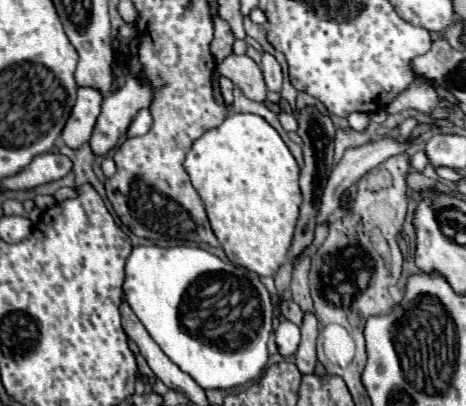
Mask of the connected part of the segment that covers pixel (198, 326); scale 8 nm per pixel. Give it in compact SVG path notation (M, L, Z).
M138 246L138 248L132 248L128 260L126 260L126 280L124 280L124 296L128 300L128 304L132 306L134 314L138 316L138 320L146 326L148 334L156 340L156 344L164 350L164 354L182 370L186 372L188 376L192 376L192 380L202 386L204 390L208 388L222 388L222 390L228 390L228 388L234 388L234 386L242 386L242 384L248 384L250 380L256 380L264 366L268 362L268 349L267 343L270 338L270 334L273 331L272 319L273 319L273 304L271 302L271 296L266 286L260 282L260 276L242 268L242 266L236 266L236 264L228 264L224 260L220 260L218 256L210 254L208 250L202 250L202 248L190 248L190 246L174 246L174 248L158 248L158 246Z

